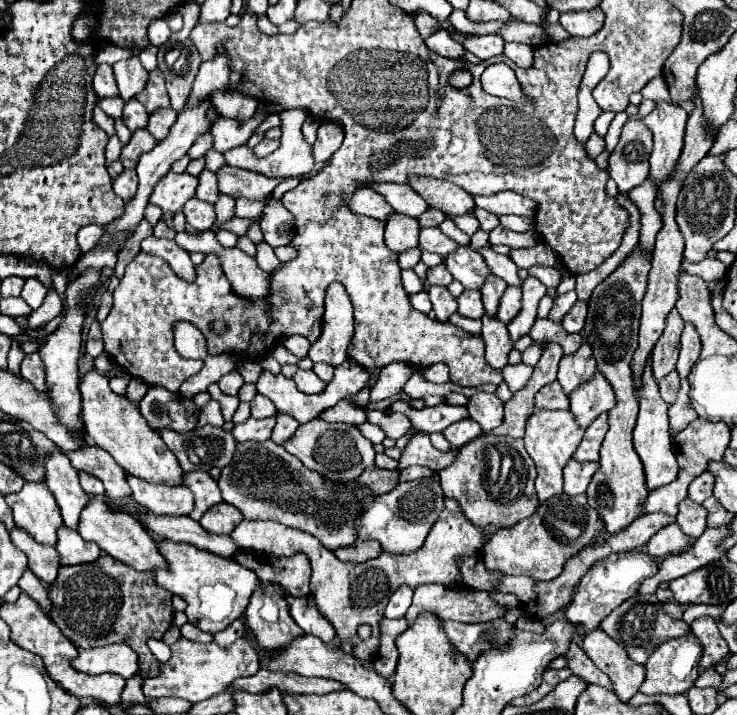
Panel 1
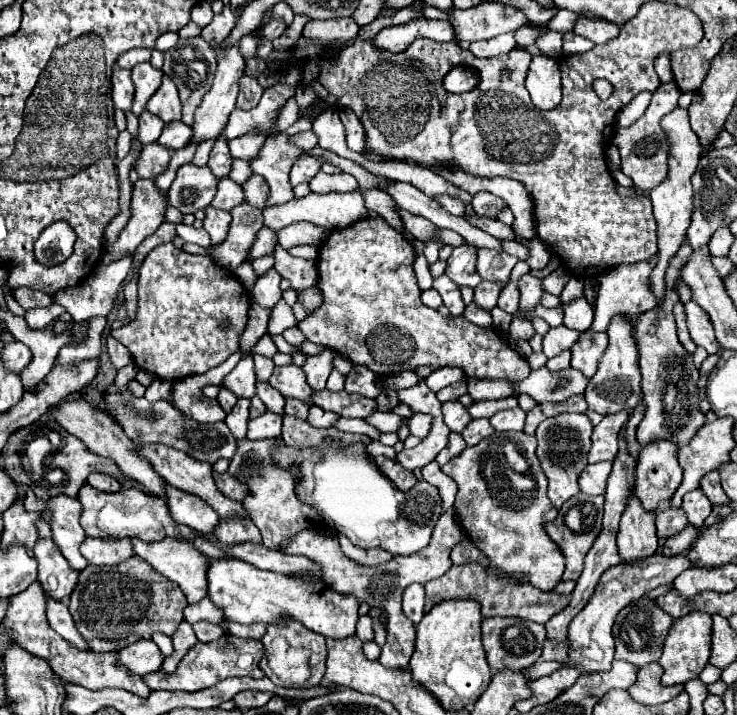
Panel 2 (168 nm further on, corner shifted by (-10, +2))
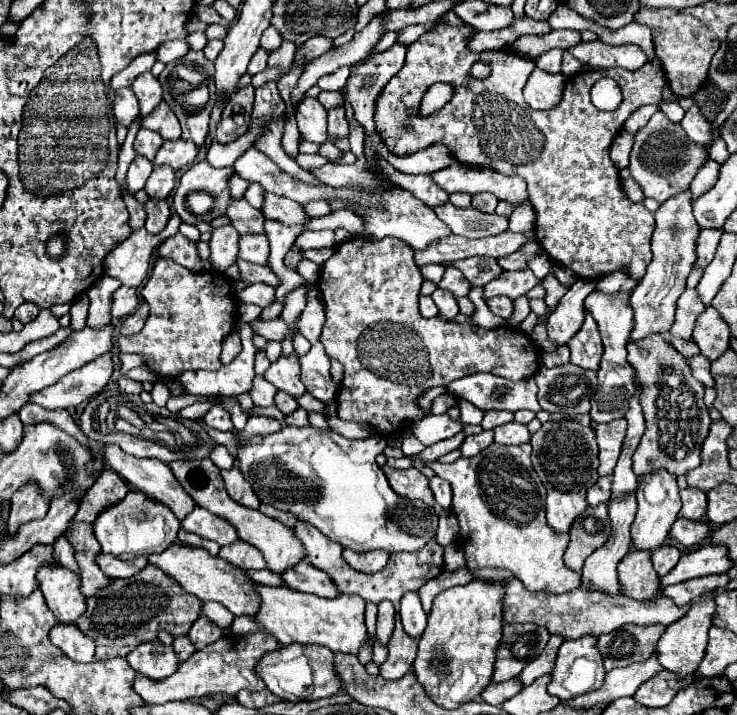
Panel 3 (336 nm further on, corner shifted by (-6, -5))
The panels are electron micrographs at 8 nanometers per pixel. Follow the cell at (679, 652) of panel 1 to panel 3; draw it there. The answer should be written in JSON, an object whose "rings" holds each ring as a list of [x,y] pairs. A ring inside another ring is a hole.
{"rings":[[[705,594],[701,600],[693,602],[691,610],[677,622],[673,622],[671,626],[667,626],[665,634],[661,636],[659,644],[657,644],[657,658],[659,664],[669,670],[675,672],[679,678],[687,678],[691,674],[697,672],[703,656],[705,656],[705,646],[707,646],[707,630],[711,628],[711,614],[715,612],[715,602],[713,602],[713,594]]]}

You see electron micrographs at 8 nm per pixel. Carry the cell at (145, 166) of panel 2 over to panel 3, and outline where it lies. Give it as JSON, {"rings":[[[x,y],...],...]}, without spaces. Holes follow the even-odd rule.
{"rings":[[[159,166],[159,168],[153,168],[145,184],[145,192],[151,198],[167,198],[173,186],[175,186],[175,170],[167,166]]]}

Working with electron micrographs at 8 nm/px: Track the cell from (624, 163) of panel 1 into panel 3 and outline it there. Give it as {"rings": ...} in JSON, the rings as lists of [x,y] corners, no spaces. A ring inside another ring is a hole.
{"rings":[[[657,110],[655,116],[651,116],[651,120],[647,122],[647,126],[643,126],[635,134],[629,172],[633,180],[641,186],[647,198],[665,202],[677,192],[683,192],[689,188],[697,168],[705,162],[705,158],[707,158],[707,152],[701,146],[693,144],[679,124],[673,124],[671,120],[667,120],[667,116],[661,110]],[[677,138],[679,138],[679,146],[677,146]]]}

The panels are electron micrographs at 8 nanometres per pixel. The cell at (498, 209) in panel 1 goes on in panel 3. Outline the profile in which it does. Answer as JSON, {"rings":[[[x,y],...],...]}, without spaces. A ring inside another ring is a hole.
{"rings":[[[475,194],[473,198],[471,198],[471,206],[475,208],[475,210],[481,210],[481,212],[487,212],[487,214],[491,214],[493,210],[495,210],[495,206],[497,206],[497,198],[495,196],[491,196],[491,194]]]}

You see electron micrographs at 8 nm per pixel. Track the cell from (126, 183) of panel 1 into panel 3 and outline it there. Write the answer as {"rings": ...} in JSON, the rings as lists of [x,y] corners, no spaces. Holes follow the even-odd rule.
{"rings":[[[149,198],[145,202],[145,214],[147,214],[147,218],[145,218],[145,230],[149,234],[157,234],[167,224],[171,210],[169,210],[167,200],[151,200]]]}

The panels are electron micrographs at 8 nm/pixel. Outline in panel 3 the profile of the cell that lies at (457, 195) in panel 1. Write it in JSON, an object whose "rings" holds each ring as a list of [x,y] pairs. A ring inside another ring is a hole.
{"rings":[[[333,108],[327,114],[327,140],[335,142],[335,140],[343,140],[347,138],[349,132],[349,124],[345,120],[345,108]]]}

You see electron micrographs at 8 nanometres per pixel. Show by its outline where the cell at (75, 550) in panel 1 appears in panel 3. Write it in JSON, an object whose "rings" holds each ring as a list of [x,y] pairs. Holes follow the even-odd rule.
{"rings":[[[103,552],[95,558],[99,562],[99,568],[109,576],[109,578],[129,578],[135,576],[141,568],[147,566],[145,556],[137,556],[131,560],[115,560],[115,556],[103,556]]]}

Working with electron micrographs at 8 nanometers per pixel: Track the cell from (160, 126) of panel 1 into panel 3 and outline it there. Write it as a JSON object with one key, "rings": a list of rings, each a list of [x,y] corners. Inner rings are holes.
{"rings":[[[165,140],[153,160],[153,164],[167,164],[171,166],[173,170],[181,170],[189,164],[193,164],[197,156],[197,148],[195,144],[191,144],[191,140]]]}

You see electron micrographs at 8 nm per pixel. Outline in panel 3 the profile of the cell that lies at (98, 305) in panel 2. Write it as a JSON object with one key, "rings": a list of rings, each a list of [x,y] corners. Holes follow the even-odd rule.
{"rings":[[[119,286],[113,296],[111,296],[111,318],[117,322],[139,306],[139,290],[129,288],[129,286]]]}

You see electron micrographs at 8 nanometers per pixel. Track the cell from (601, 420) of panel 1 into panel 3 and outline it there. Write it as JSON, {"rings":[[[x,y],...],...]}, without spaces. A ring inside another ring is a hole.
{"rings":[[[615,420],[609,424],[597,424],[597,444],[599,444],[599,476],[607,476],[613,472],[613,466],[621,452],[621,442],[625,438],[627,420]]]}

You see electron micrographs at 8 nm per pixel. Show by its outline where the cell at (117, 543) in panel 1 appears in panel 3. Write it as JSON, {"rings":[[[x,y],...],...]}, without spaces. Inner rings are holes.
{"rings":[[[171,544],[165,552],[155,554],[155,556],[147,556],[147,558],[149,558],[149,564],[163,570],[187,594],[197,596],[201,602],[219,602],[227,610],[231,610],[235,616],[249,616],[249,618],[253,618],[257,608],[259,608],[259,600],[257,600],[257,596],[255,596],[255,592],[251,588],[253,582],[241,572],[241,568],[235,568],[233,564],[225,562],[219,556],[211,556],[203,548]]]}

